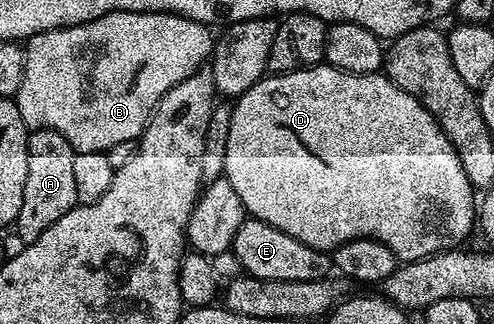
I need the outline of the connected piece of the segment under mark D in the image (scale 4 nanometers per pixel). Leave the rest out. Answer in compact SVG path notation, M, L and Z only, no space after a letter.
M317 65L301 67L298 71L272 73L259 79L235 100L232 108L230 138L226 141L224 178L230 181L230 185L234 185L238 201L242 201L245 212L251 218L266 225L274 225L274 229L282 229L282 233L290 233L290 237L302 241L302 245L310 245L314 249L329 253L355 239L373 239L386 245L386 249L390 249L390 253L394 253L397 260L413 263L437 255L439 251L459 248L463 244L460 242L474 231L478 223L478 199L477 196L472 196L474 188L466 177L466 169L462 169L462 161L458 161L454 145L450 145L446 133L442 133L434 116L413 95L402 90L384 73L359 75L346 73L337 67Z

